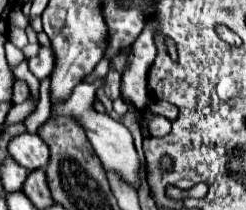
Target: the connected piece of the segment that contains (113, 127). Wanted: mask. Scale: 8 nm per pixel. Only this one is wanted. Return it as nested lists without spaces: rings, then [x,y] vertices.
[[[97,81],[97,83],[79,83],[71,95],[63,101],[57,101],[57,103],[51,103],[51,115],[65,115],[65,117],[73,117],[77,119],[77,123],[85,129],[91,145],[93,145],[93,151],[95,155],[101,159],[103,167],[105,169],[115,169],[117,173],[121,173],[121,177],[129,183],[133,183],[137,187],[137,169],[139,169],[139,159],[137,159],[137,151],[135,151],[135,145],[133,145],[133,137],[129,133],[129,129],[123,125],[123,123],[117,123],[113,117],[109,117],[107,113],[99,113],[95,107],[93,107],[93,101],[95,101],[95,91],[97,87],[103,83]]]

